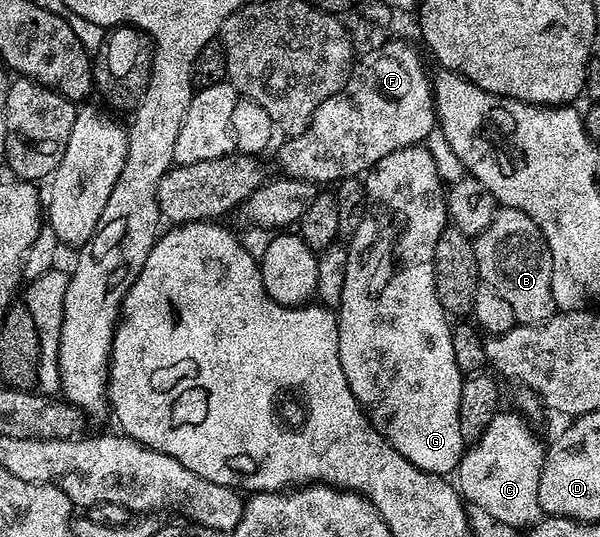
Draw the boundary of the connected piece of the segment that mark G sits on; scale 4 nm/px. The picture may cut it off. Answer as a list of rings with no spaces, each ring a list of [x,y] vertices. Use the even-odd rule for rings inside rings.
[[[422,144],[410,145],[404,149],[393,151],[385,155],[375,168],[370,170],[365,177],[366,209],[361,225],[349,239],[347,245],[347,266],[345,267],[345,291],[341,291],[341,303],[337,307],[339,318],[339,358],[341,367],[345,371],[345,379],[353,391],[359,404],[367,410],[368,416],[373,418],[374,425],[379,433],[382,433],[388,442],[405,459],[409,459],[419,470],[439,476],[452,474],[461,462],[465,452],[465,442],[461,435],[460,427],[460,399],[463,390],[465,374],[457,367],[457,359],[453,357],[453,339],[451,338],[452,322],[449,314],[443,310],[437,299],[437,287],[435,286],[435,252],[437,251],[437,239],[441,239],[441,231],[448,228],[447,195],[445,181],[439,178],[439,165],[429,150],[423,149]],[[379,410],[385,410],[381,417],[377,417]]]

